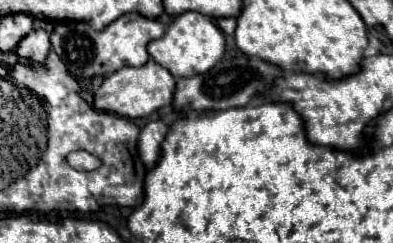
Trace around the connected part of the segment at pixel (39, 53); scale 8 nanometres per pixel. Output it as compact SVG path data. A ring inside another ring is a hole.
M32 29L32 33L28 33L16 47L18 57L30 59L34 63L42 63L48 51L50 51L50 39L44 29Z

